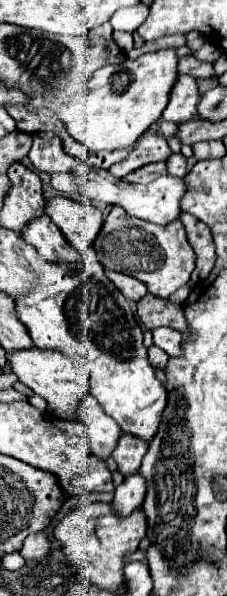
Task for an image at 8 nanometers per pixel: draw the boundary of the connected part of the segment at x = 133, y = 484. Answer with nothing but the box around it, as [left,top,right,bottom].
[113,474,147,516]

